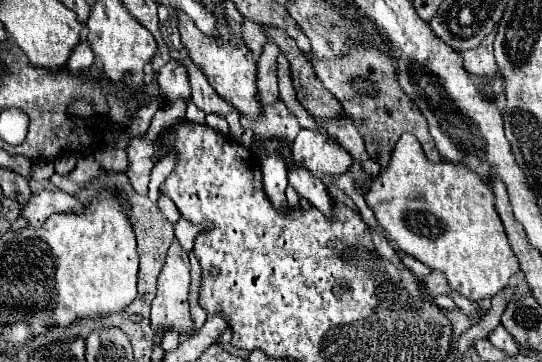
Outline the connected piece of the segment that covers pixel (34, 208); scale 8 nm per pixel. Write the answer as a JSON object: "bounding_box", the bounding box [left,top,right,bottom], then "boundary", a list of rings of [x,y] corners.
{"bounding_box":[22,189,82,229],"boundary":[[[60,189],[38,191],[32,193],[32,197],[22,205],[22,217],[28,221],[30,227],[40,229],[40,225],[46,221],[48,215],[62,213],[62,211],[80,211],[80,207],[82,203],[76,197]]]}

